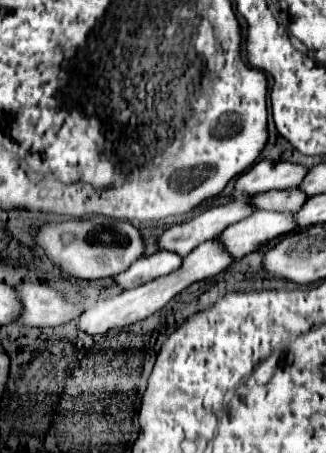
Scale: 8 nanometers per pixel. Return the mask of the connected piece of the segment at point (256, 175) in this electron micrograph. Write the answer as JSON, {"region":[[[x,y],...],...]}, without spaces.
{"region":[[[263,159],[245,171],[235,183],[235,195],[255,195],[273,189],[297,187],[305,177],[307,169],[287,161]]]}

